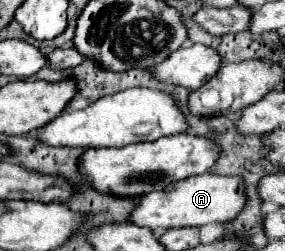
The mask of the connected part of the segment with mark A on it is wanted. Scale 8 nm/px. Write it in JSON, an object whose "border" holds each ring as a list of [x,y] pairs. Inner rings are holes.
{"border":[[[212,172],[178,180],[176,184],[168,184],[168,188],[160,192],[150,192],[148,196],[140,196],[138,204],[128,216],[128,222],[150,230],[204,226],[210,222],[224,224],[236,218],[236,214],[240,214],[240,208],[244,208],[244,186],[240,182],[242,182],[240,176],[220,176]]]}

